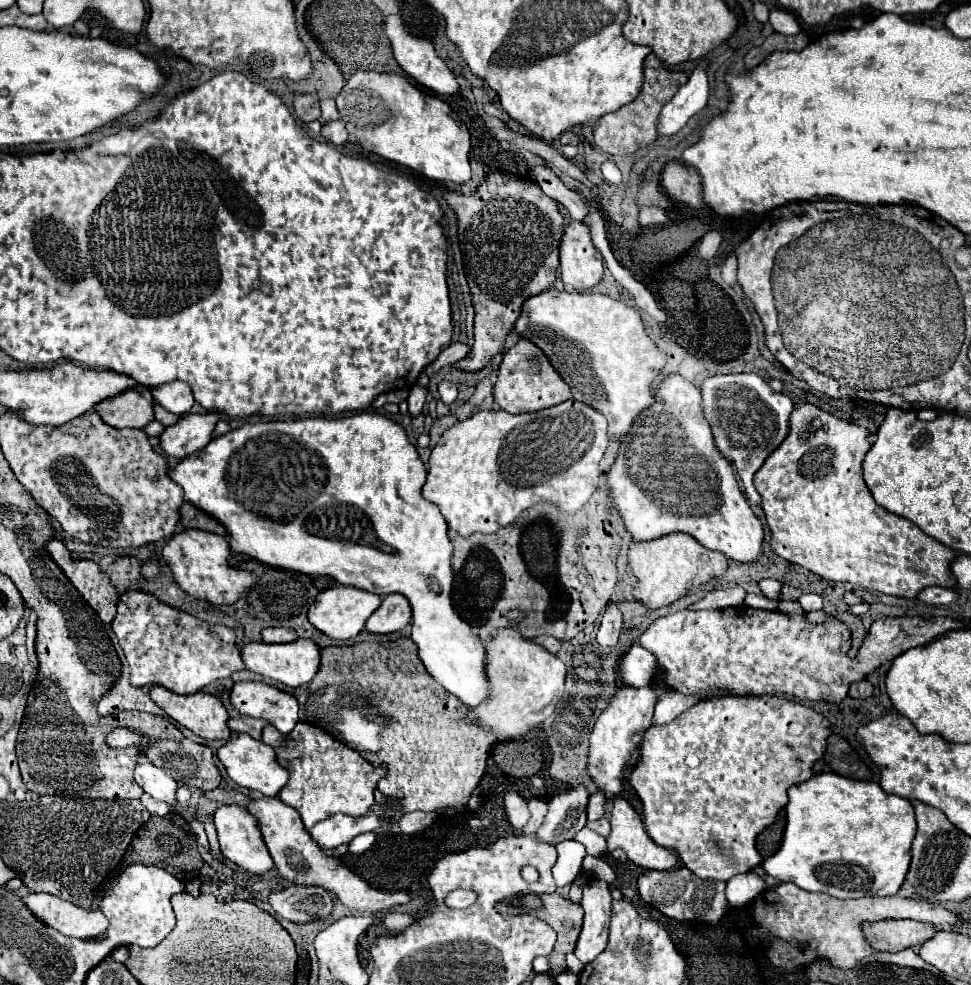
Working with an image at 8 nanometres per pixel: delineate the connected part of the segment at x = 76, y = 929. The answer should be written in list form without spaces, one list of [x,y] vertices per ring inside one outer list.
[[[30,893],[24,897],[24,903],[44,923],[50,923],[54,929],[68,937],[94,939],[108,929],[108,919],[102,911],[80,909],[74,903],[58,899],[54,895]]]

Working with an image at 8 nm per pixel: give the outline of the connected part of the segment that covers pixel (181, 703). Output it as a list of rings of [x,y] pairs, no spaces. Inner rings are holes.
[[[152,685],[150,699],[162,711],[166,711],[170,719],[190,729],[194,735],[200,735],[202,739],[208,741],[230,739],[230,729],[226,727],[228,713],[218,697],[202,691],[182,697],[182,695],[174,695],[172,691],[166,691],[160,685]]]

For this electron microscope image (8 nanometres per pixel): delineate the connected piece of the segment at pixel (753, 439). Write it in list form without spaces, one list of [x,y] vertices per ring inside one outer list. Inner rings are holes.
[[[756,373],[738,375],[716,375],[702,383],[704,415],[712,425],[714,441],[720,453],[736,467],[740,475],[748,501],[760,507],[760,495],[752,485],[754,473],[762,467],[764,459],[782,443],[788,431],[788,415],[794,403],[784,393],[774,393],[772,387]]]

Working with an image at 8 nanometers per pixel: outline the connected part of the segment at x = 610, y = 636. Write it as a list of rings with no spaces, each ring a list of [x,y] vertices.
[[[608,603],[600,629],[598,629],[598,643],[602,647],[616,647],[622,633],[622,613],[616,603]]]

